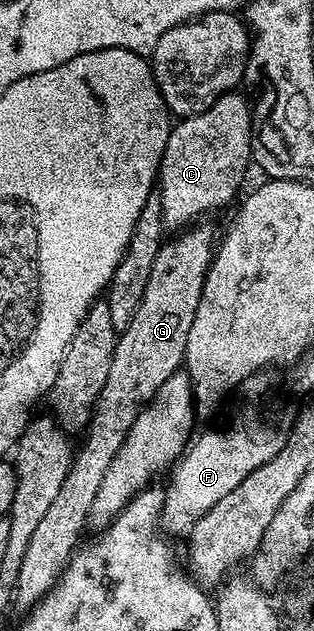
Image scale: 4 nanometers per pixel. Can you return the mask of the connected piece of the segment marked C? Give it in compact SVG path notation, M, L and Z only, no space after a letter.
M230 93L219 97L215 101L215 105L211 105L211 109L207 109L203 113L199 113L190 119L182 119L170 130L169 140L165 146L165 152L159 164L159 194L161 196L161 220L166 228L177 227L173 229L185 229L190 225L196 224L200 215L205 215L208 211L213 211L216 207L225 207L233 198L238 198L237 190L241 187L241 182L245 179L245 170L251 167L253 158L253 112L251 110L250 100L245 100L241 93Z

